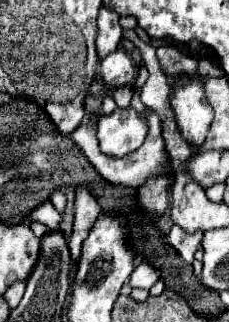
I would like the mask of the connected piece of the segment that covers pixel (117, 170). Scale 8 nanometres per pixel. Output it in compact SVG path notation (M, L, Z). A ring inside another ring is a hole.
M141 107L141 111L147 115L147 121L149 121L149 135L147 135L147 141L141 149L137 149L135 153L127 155L127 157L107 157L99 145L97 145L97 137L95 137L95 129L97 129L97 119L95 117L89 117L87 123L81 123L73 133L71 133L71 139L79 145L79 149L85 153L85 157L91 161L91 165L95 167L95 171L111 185L123 185L123 187L139 187L143 185L153 173L159 171L159 167L163 169L163 165L167 165L169 161L167 159L167 151L165 151L165 145L163 145L163 135L161 135L161 121L159 121L159 115L149 109L149 107Z

